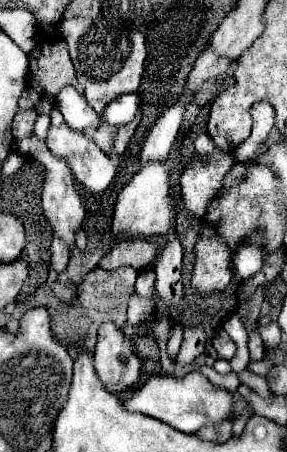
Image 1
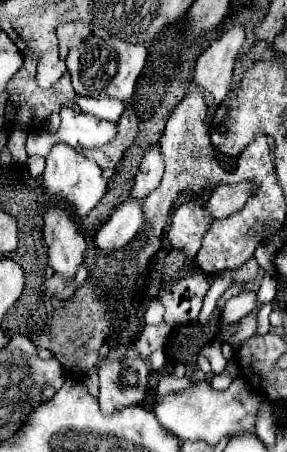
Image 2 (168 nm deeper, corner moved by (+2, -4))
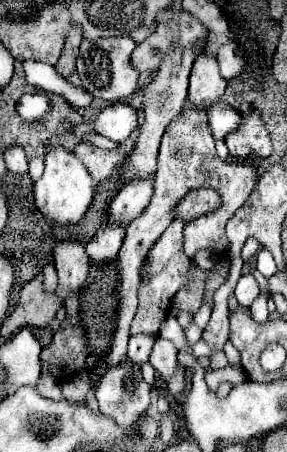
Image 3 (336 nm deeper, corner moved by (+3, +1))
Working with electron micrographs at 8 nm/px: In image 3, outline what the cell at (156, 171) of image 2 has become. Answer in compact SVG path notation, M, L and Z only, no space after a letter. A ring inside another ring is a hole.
M146 176L140 180L134 180L126 184L108 204L108 222L118 226L128 226L134 218L142 214L142 210L148 206L152 192L154 192L154 176Z

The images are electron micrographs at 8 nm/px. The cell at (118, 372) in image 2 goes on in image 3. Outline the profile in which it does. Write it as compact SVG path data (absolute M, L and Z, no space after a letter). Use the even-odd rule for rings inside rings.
M122 362L100 378L96 400L100 414L128 430L150 406L150 386L142 380L140 366Z

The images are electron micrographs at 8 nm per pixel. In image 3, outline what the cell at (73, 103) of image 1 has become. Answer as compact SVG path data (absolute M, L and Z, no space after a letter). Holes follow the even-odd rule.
M114 102L92 122L94 132L114 142L124 142L138 126L138 110L124 102Z

